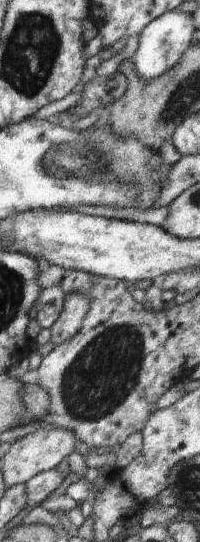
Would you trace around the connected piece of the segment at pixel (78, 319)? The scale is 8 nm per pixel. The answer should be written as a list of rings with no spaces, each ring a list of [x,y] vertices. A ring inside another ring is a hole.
[[[69,294],[64,299],[64,308],[57,321],[50,327],[50,341],[57,344],[66,342],[82,326],[83,318],[89,309],[88,298],[84,294]]]

